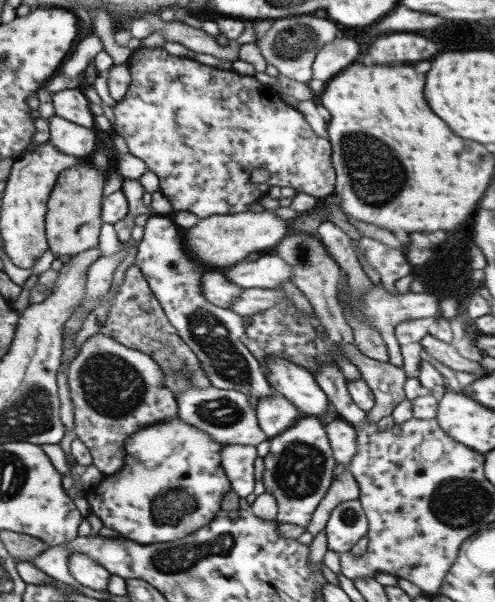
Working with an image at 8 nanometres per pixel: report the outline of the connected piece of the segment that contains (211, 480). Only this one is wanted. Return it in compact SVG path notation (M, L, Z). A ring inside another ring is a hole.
M178 416L133 432L125 440L124 448L126 458L122 468L116 473L105 475L95 488L88 488L85 497L90 503L90 514L101 519L104 527L137 544L172 543L196 533L216 517L224 494L233 490L222 464L223 445L212 440L202 429L186 424Z

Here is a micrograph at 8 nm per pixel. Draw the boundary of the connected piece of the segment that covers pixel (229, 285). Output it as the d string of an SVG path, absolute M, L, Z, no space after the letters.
M208 270L201 278L203 295L220 308L231 308L245 288L234 284L221 270Z

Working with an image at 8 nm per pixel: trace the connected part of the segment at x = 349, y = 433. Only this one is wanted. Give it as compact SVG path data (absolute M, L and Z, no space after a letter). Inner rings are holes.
M337 418L324 426L337 464L352 460L357 451L357 430L348 421Z

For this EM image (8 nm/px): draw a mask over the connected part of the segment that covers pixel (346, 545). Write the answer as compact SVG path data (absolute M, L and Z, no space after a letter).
M359 499L340 502L327 521L325 531L327 548L341 555L348 555L350 549L368 533L368 522Z

